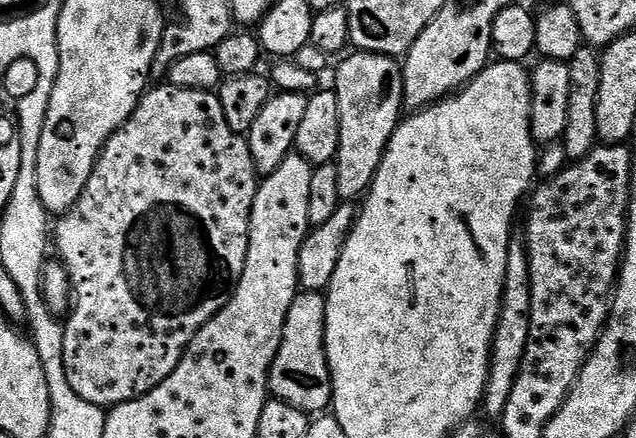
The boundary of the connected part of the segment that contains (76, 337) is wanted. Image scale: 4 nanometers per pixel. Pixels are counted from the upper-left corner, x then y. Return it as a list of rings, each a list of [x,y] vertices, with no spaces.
[[[170,82],[160,84],[163,84],[160,88],[152,87],[143,93],[137,110],[133,110],[131,117],[107,139],[81,198],[66,214],[58,217],[59,225],[53,228],[53,248],[59,251],[57,256],[68,272],[73,293],[73,307],[63,324],[63,353],[69,386],[73,386],[73,390],[77,390],[85,402],[93,402],[93,406],[104,410],[149,394],[149,390],[161,386],[161,382],[165,382],[165,378],[177,370],[195,335],[231,301],[249,254],[249,222],[261,177],[255,168],[246,135],[233,131],[229,122],[225,122],[225,110],[221,110],[221,102],[214,91],[185,90]]]

